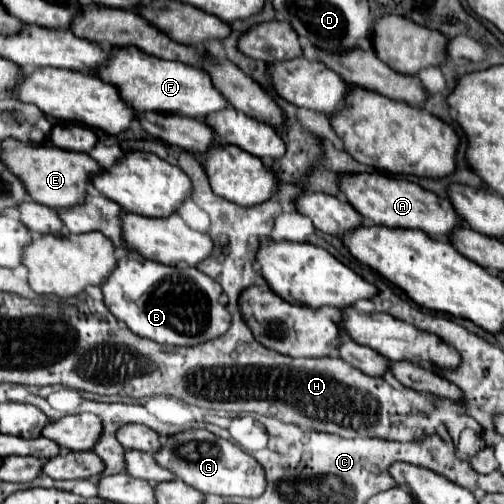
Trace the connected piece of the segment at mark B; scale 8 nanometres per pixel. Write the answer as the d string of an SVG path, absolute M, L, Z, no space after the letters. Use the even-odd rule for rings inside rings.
M122 256L114 268L114 272L108 276L106 284L102 286L104 292L104 302L108 310L122 320L134 334L154 340L158 344L168 344L168 346L196 346L208 340L216 340L224 336L232 324L230 312L226 304L222 302L222 286L200 272L198 268L190 266L164 266L152 260L146 260L144 256Z

